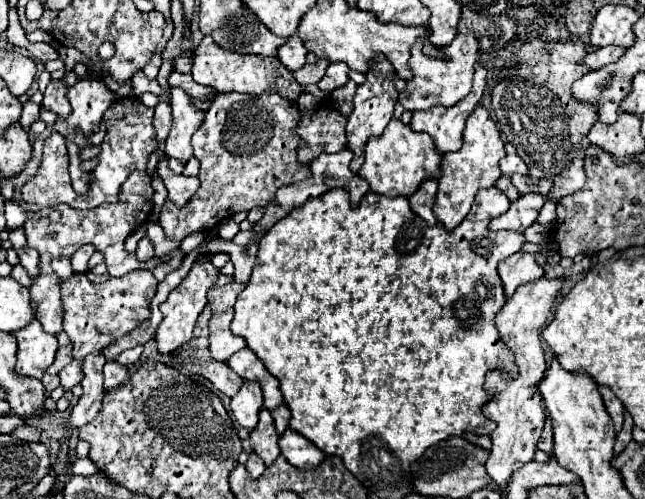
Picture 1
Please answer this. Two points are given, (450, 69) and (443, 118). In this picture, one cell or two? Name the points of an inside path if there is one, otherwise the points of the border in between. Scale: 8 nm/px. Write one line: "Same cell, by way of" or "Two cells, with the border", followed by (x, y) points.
Two cells, with the border (413, 112), (418, 110), (431, 109), (432, 106), (437, 105), (442, 105), (443, 107), (445, 107)

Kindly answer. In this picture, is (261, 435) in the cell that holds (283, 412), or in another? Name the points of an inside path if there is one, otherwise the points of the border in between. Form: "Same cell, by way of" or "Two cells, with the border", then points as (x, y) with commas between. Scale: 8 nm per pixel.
Two cells, with the border (271, 412), (271, 415), (273, 416), (276, 425), (275, 429), (277, 430), (277, 433), (280, 436)

